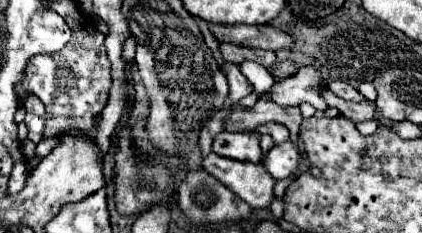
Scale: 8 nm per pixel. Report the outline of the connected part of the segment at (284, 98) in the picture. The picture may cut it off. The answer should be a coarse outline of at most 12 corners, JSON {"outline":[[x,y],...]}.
{"outline":[[315,67],[279,79],[267,99],[281,107],[303,101],[317,111],[327,103],[319,95],[321,77]]}

